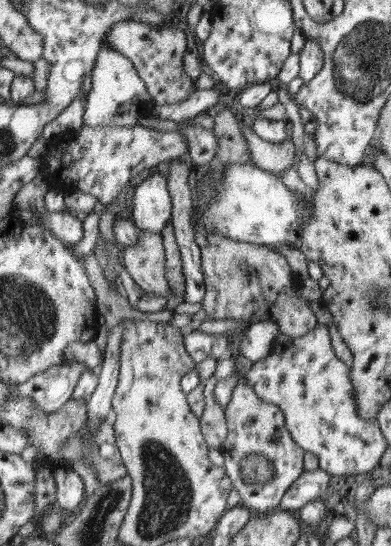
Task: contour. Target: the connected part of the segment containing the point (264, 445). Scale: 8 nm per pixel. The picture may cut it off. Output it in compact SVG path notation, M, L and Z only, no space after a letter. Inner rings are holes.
M224 354L217 359L213 378L222 380L231 376L238 376L240 380L224 409L228 428L221 446L225 458L224 469L239 493L241 506L250 509L251 513L274 512L279 509L284 494L304 471L305 451L293 440L281 408L261 400L257 392L248 386L244 376L237 372L233 357Z

